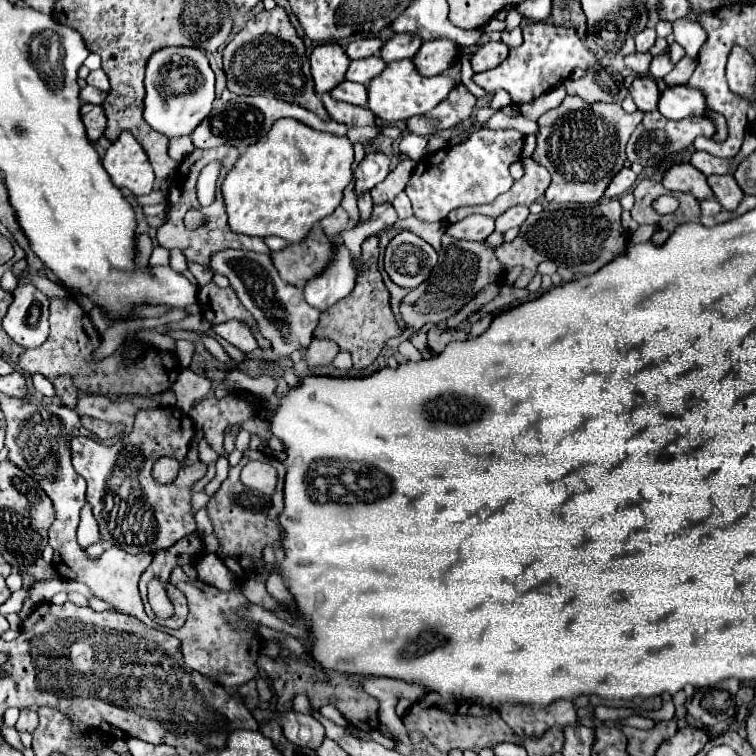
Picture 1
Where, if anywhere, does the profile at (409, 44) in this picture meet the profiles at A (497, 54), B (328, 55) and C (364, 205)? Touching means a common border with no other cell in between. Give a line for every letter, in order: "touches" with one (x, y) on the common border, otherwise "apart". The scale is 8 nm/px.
A: apart
B: apart
C: apart

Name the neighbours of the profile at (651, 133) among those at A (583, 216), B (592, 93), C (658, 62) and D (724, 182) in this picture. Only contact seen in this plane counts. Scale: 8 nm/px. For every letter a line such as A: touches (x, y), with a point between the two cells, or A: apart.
A: apart
B: apart
C: apart
D: apart

